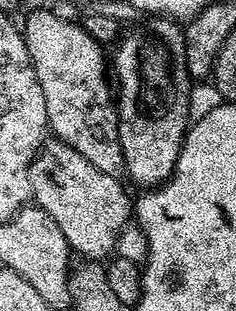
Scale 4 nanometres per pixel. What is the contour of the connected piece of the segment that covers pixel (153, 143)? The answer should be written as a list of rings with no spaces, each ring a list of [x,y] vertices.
[[[148,17],[132,25],[118,39],[115,48],[113,86],[117,91],[119,143],[123,149],[123,169],[126,177],[131,177],[139,188],[162,186],[175,171],[183,139],[187,136],[187,127],[192,121],[189,98],[193,79],[187,67],[187,36],[184,27],[169,18]]]

